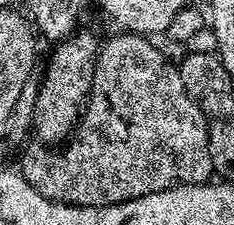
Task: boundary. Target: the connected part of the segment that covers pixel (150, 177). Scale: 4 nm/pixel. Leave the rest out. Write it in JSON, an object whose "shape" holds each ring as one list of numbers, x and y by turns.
{"shape":[[117,31,97,50,93,86,75,132,64,147,32,143,21,153,19,172,43,195,64,205,103,207,134,201,177,185,203,185,214,176,209,128,203,111,183,87,181,70,152,45,148,36]]}

